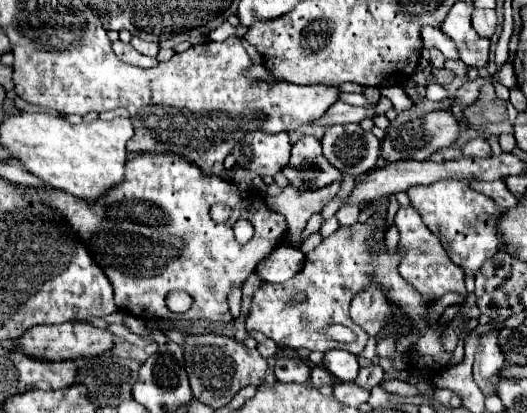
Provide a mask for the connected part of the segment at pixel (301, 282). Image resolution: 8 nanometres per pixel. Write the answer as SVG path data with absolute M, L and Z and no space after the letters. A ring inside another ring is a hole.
M368 221L354 223L352 227L340 227L330 237L322 239L322 243L306 255L304 267L292 279L288 279L286 283L280 283L280 285L264 283L262 287L256 289L256 293L252 297L250 315L246 319L246 329L248 331L254 331L254 329L262 331L266 337L274 339L276 345L280 345L280 347L292 347L292 349L306 347L310 351L346 349L346 351L358 355L366 345L366 333L362 327L358 327L350 319L348 307L350 307L352 297L364 285L368 285L368 277L376 277L376 281L380 281L384 285L384 293L386 293L388 301L396 303L400 307L400 311L414 321L414 327L412 327L414 331L426 329L428 305L410 285L404 283L404 279L398 277L396 267L400 261L400 253L388 255L386 249L382 247L380 257L376 257L376 261L372 261L372 257L368 257L368 253L364 253L366 239L368 239ZM296 291L308 293L306 301L302 305L288 305L288 299ZM332 323L340 323L340 325L350 327L356 333L356 341L354 343L338 343L338 341L326 339L322 335L322 327L332 325Z

